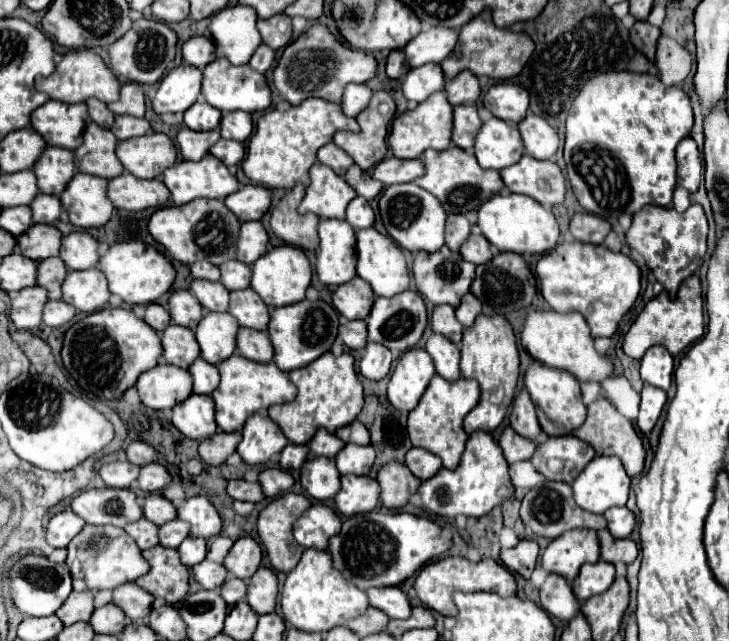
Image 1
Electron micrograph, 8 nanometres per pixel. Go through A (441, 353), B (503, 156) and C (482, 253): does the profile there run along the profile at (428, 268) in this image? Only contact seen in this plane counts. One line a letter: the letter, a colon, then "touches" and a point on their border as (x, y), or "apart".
A: apart
B: apart
C: touches (465, 259)

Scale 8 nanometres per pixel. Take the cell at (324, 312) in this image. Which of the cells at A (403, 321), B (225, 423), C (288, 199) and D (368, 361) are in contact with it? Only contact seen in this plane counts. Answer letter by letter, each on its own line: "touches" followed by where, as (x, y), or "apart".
A: apart
B: touches (279, 368)
C: apart
D: apart

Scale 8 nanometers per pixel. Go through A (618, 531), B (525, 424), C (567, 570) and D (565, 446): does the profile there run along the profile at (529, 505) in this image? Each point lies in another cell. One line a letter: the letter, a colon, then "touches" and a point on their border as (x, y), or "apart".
A: touches (605, 520)
B: apart
C: touches (571, 530)
D: touches (559, 481)

